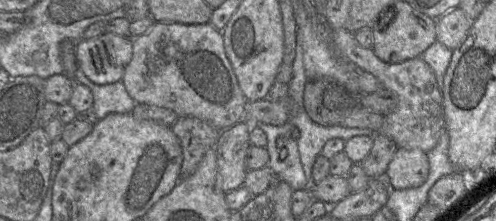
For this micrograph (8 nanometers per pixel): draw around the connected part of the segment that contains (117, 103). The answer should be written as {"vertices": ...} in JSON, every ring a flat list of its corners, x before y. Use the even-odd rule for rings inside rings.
{"vertices":[[78,66,73,81,79,82,91,90,93,95,92,109,98,119,103,119,110,113,131,113,137,104,128,94,122,80,98,85,88,79]]}

